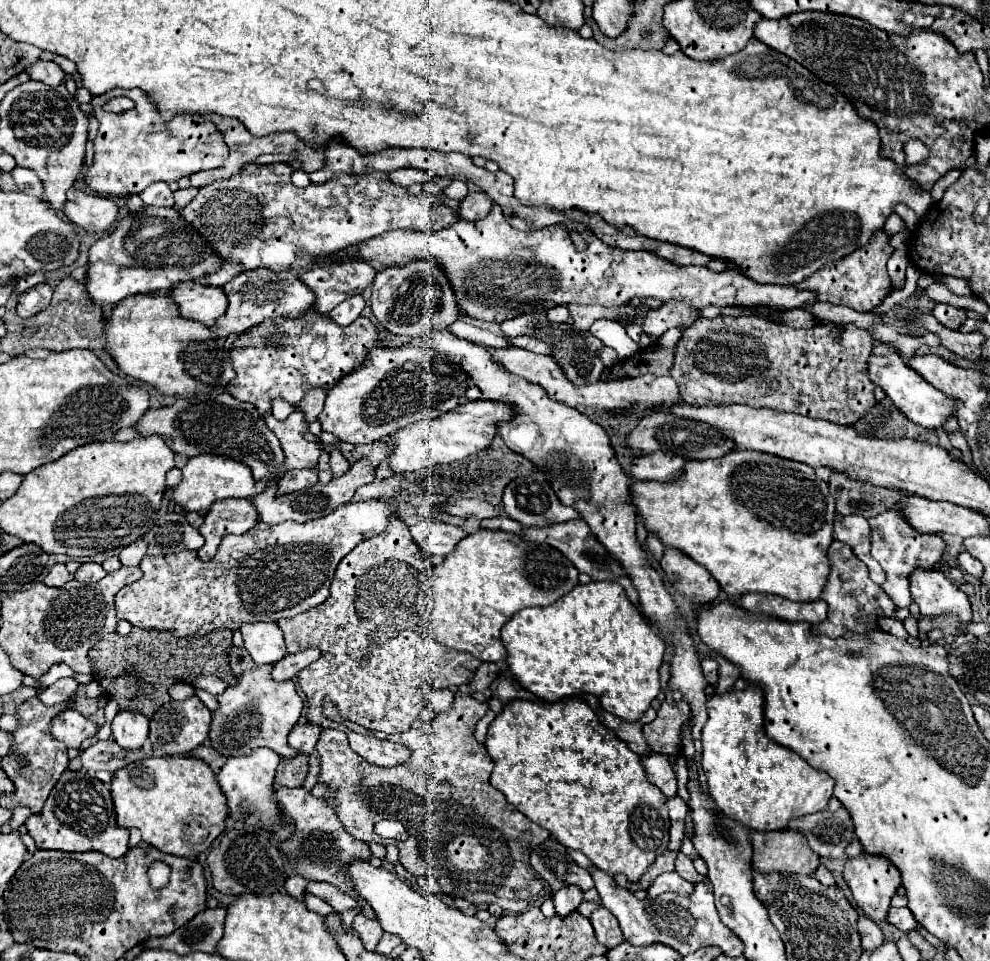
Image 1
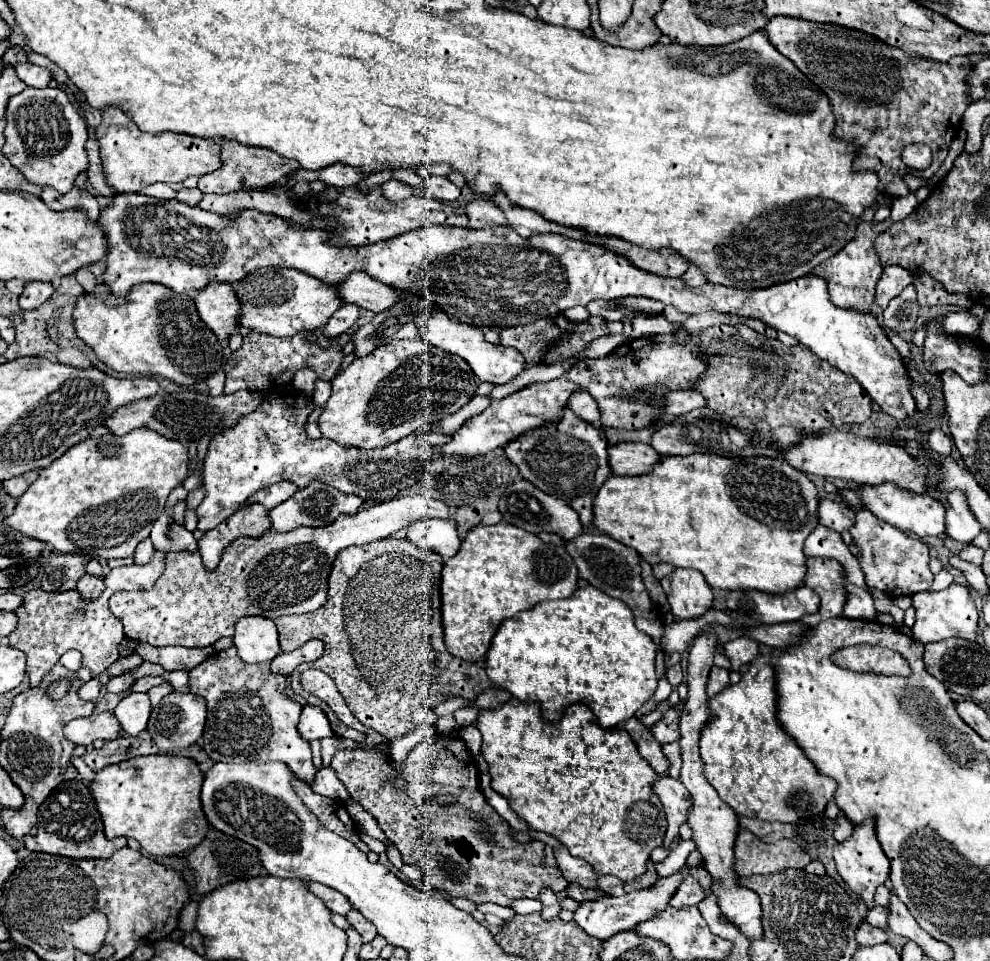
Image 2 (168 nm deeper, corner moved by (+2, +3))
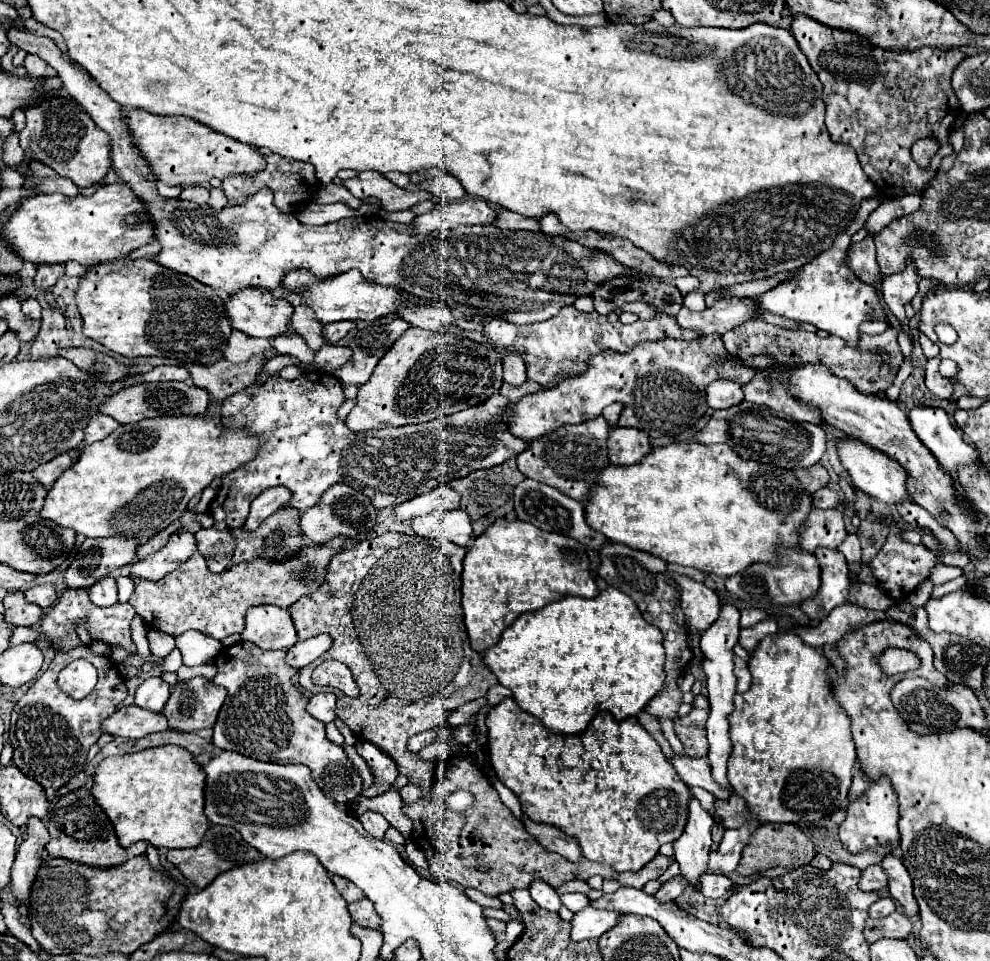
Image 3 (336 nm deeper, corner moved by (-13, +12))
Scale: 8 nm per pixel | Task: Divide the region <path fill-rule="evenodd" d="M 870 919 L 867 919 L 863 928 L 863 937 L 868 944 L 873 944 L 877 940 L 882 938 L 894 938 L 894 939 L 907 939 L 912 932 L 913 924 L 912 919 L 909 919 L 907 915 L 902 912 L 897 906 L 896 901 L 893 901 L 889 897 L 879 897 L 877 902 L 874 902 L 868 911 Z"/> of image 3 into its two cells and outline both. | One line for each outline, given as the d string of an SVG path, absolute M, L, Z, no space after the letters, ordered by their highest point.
M890 896L879 897L879 900L869 908L868 914L870 919L879 919L891 914L897 907L896 901L893 901Z
M897 907L883 918L867 919L863 928L863 937L870 945L882 938L907 939L911 935L912 928L912 919Z

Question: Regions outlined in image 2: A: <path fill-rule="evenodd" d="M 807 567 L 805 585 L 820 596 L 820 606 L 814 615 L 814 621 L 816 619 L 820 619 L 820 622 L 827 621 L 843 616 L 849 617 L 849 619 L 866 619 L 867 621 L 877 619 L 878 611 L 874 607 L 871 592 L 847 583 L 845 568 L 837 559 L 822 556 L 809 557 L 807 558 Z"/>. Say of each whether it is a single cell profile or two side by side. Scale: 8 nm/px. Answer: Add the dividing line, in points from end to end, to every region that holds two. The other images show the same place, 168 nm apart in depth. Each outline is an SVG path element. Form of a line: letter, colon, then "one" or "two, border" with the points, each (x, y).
A: two, border (846, 581), (844, 585), (847, 599), (843, 606), (843, 615)

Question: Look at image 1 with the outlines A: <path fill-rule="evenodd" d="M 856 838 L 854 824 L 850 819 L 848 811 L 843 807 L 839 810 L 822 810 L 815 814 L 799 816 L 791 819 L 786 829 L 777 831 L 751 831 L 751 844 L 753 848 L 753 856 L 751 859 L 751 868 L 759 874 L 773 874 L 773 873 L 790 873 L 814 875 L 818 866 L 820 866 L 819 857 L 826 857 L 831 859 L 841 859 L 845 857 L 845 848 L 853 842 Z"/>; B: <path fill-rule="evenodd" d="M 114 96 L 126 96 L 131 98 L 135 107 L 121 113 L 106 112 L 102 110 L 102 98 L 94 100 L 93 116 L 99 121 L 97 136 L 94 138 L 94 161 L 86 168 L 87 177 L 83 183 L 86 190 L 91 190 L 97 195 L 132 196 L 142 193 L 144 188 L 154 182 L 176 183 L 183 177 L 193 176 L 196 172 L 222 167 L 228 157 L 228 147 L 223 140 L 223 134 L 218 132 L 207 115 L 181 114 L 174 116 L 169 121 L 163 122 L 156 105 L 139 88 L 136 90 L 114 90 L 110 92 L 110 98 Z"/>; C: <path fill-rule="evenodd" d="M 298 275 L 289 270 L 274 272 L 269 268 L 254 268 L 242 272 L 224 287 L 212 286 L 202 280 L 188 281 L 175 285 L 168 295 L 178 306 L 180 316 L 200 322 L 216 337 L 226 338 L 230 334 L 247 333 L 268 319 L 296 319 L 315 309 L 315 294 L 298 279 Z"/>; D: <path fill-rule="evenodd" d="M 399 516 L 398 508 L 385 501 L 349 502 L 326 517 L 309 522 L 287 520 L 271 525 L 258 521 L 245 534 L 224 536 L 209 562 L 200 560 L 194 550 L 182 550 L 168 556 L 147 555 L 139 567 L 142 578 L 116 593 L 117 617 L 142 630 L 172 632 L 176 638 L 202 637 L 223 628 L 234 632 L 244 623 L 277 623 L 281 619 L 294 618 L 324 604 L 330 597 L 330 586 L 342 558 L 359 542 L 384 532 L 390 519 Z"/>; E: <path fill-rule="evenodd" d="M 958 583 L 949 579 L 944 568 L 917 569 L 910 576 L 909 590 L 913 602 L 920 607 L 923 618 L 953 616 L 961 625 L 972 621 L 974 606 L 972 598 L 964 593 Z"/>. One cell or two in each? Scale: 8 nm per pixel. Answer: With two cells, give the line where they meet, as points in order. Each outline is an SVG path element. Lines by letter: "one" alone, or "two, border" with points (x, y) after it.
A: two, border (784, 830), (798, 831), (805, 838), (809, 847), (819, 856)
B: one
C: two, border (223, 287), (228, 305), (225, 312), (211, 329)
D: one
E: one

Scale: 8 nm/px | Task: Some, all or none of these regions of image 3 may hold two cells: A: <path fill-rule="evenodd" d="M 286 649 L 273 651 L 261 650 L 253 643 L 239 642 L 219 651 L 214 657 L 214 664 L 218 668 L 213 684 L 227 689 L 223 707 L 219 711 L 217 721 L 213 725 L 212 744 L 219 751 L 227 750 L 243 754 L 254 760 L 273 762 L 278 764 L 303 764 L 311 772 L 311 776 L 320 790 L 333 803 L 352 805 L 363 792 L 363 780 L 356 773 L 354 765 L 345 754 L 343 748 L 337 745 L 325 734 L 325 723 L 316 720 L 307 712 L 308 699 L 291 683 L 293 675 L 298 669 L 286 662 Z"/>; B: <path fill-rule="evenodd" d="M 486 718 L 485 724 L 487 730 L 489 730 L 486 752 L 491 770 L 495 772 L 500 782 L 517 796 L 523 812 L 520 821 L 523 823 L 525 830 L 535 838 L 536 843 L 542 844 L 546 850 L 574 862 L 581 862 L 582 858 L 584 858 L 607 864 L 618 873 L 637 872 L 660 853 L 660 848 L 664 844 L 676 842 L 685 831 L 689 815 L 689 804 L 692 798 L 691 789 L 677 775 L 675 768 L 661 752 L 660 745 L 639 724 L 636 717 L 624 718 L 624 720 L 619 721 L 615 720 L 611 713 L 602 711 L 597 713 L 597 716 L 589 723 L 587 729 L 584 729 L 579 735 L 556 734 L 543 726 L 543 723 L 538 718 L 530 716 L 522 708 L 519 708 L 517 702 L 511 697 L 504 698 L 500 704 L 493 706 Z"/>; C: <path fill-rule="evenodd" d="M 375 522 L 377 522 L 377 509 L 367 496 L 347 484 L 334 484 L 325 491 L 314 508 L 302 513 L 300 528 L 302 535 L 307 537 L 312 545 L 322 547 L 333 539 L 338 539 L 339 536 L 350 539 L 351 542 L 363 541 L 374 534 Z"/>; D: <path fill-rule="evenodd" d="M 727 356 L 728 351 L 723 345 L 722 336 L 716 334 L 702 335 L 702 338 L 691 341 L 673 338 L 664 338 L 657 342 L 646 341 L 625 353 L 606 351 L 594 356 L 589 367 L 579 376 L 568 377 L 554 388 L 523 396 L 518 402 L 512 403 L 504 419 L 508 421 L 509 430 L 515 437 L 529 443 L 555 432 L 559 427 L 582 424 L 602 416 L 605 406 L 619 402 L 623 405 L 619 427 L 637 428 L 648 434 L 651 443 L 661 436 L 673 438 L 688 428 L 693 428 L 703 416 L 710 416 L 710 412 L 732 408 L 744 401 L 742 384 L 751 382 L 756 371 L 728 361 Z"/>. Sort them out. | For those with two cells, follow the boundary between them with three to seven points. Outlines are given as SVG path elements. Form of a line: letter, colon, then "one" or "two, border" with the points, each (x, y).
A: one
B: two, border (523, 813), (535, 821), (549, 823), (562, 830), (578, 844), (583, 857)
C: one
D: two, border (741, 385), (730, 379), (714, 379), (705, 390), (706, 404), (711, 411)

